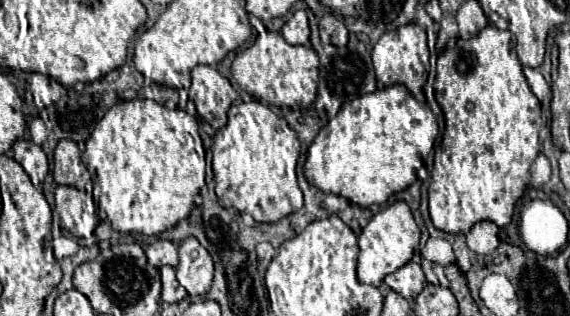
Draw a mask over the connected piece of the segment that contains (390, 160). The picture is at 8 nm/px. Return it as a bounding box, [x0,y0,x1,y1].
[304,84,438,208]

